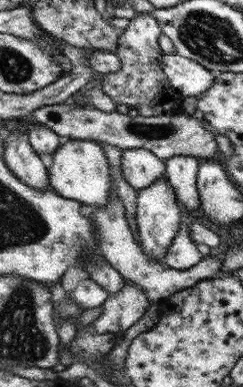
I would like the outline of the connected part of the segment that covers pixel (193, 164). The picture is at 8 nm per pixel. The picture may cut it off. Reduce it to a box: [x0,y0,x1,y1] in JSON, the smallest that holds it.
[164,155,201,212]

